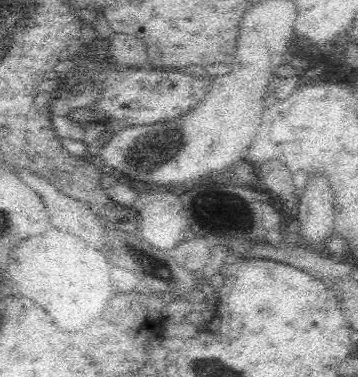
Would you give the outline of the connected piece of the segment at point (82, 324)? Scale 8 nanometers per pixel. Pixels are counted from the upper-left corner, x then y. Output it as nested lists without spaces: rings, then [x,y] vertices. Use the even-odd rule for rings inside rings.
[[[68,232],[26,238],[10,252],[6,271],[18,295],[38,302],[52,316],[52,322],[62,330],[86,328],[106,310],[106,304],[114,294],[134,292],[148,296],[160,292],[148,282],[149,277],[156,278],[153,275],[140,278],[138,272],[116,266],[110,262],[110,255],[96,252],[90,244]]]

